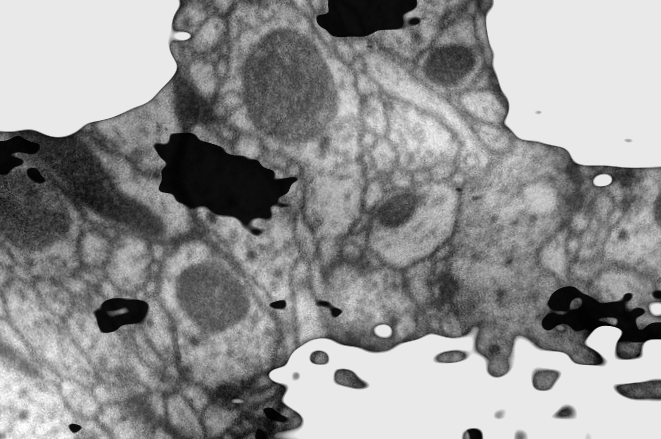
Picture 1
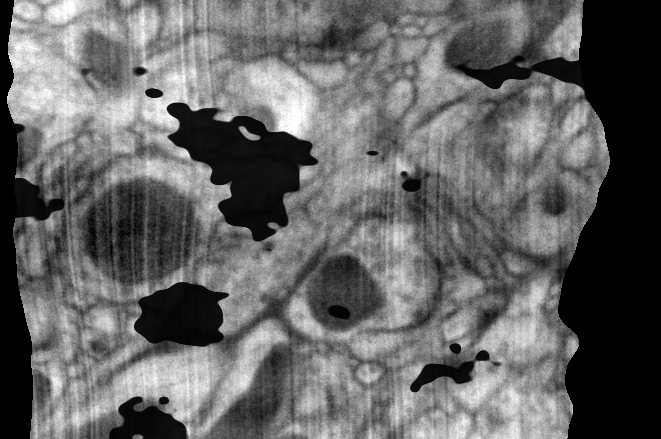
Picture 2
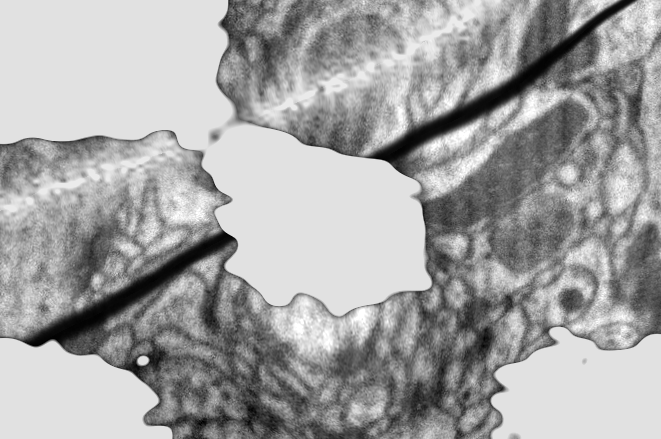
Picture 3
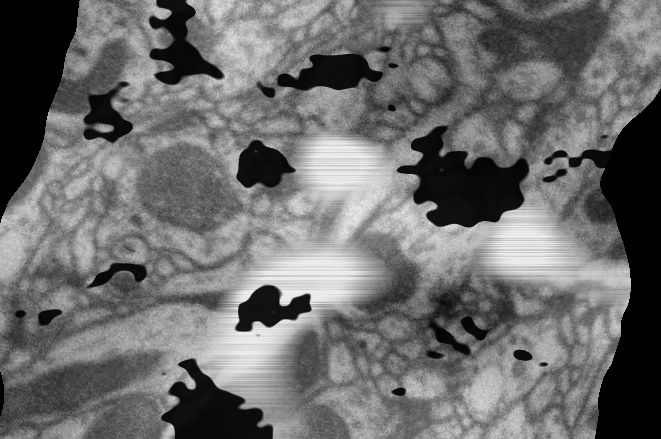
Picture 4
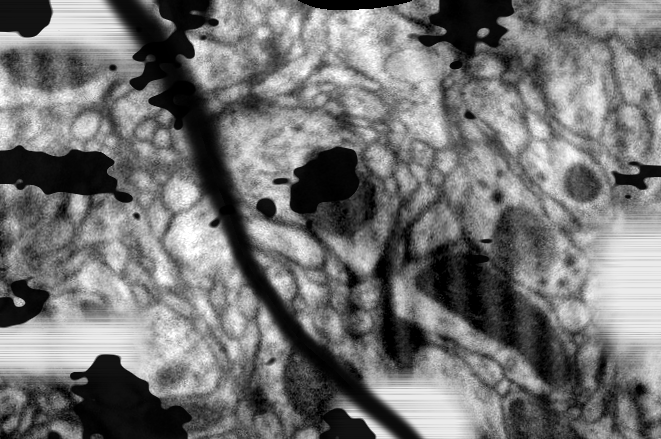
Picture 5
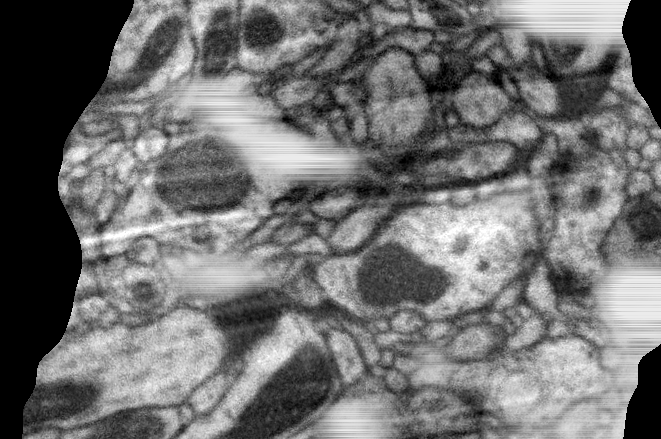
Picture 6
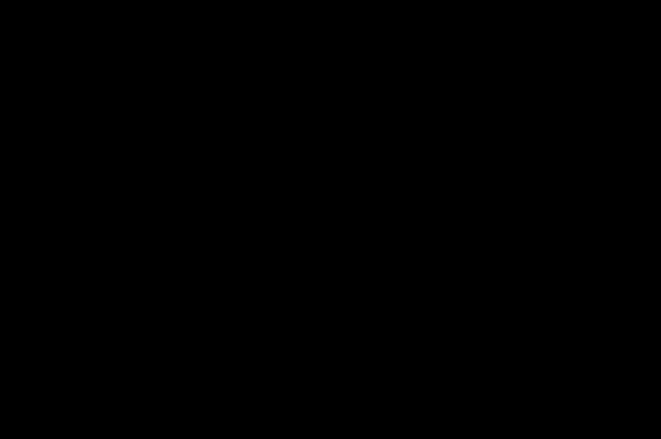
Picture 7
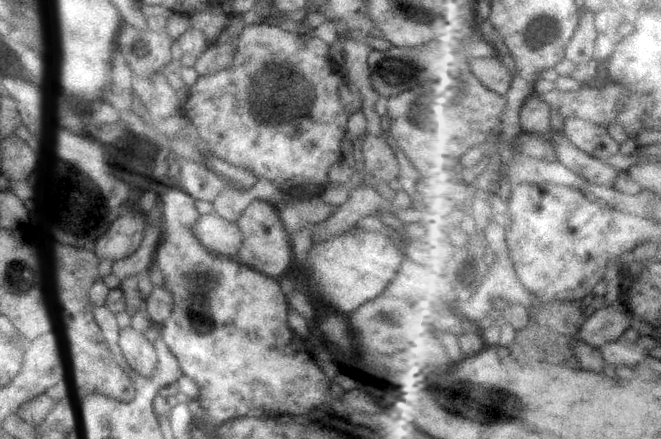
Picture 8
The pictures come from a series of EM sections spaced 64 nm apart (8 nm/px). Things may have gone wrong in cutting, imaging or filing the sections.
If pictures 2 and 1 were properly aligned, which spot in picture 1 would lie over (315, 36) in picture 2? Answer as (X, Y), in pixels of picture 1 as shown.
(459, 271)

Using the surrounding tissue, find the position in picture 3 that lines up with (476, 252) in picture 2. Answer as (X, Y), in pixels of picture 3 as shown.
(271, 393)

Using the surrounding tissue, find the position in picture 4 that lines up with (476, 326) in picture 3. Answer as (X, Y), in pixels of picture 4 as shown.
(406, 423)

